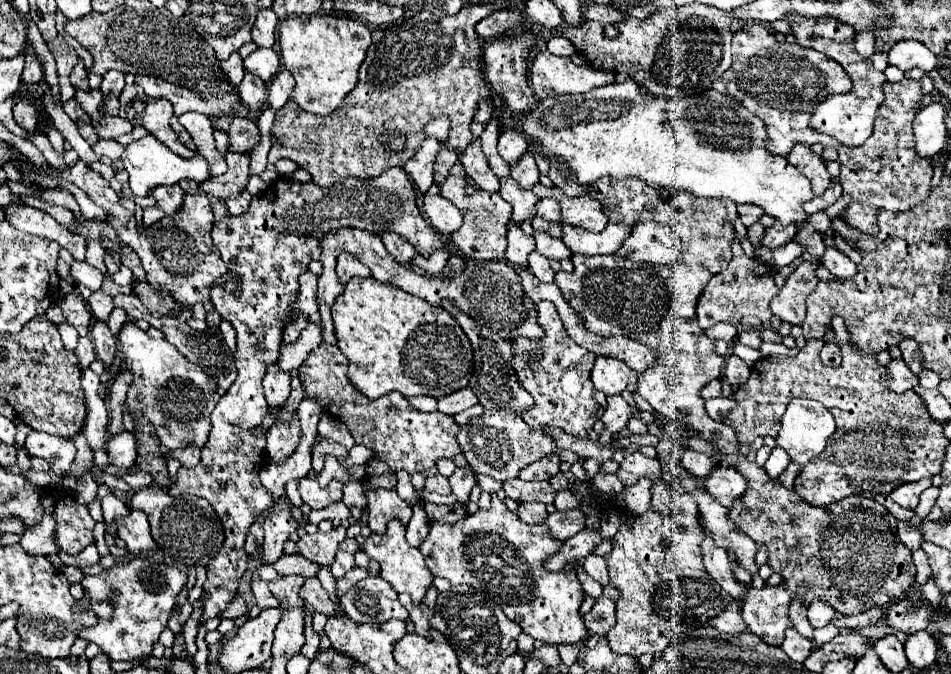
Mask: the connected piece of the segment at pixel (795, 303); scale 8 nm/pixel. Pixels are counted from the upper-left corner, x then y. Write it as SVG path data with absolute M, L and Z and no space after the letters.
M804 261L784 283L780 293L770 301L770 309L776 317L790 325L802 325L806 313L806 297L818 285L818 265Z

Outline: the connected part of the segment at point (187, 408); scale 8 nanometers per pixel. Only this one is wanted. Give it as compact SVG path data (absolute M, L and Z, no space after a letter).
M128 321L120 335L118 343L122 347L122 371L132 369L132 385L128 391L128 407L140 407L146 419L156 427L156 435L166 449L184 449L188 445L202 447L208 441L210 433L210 413L214 411L220 395L216 393L214 379L210 379L198 365L186 361L174 345L166 339L152 339L146 331L138 329Z

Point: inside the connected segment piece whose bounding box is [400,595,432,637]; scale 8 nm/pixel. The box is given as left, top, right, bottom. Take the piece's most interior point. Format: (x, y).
(420, 615)

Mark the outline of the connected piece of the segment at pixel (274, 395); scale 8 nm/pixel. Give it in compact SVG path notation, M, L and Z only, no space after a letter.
M270 365L264 375L264 397L268 407L284 407L292 387L290 387L290 373L280 371L276 365Z

